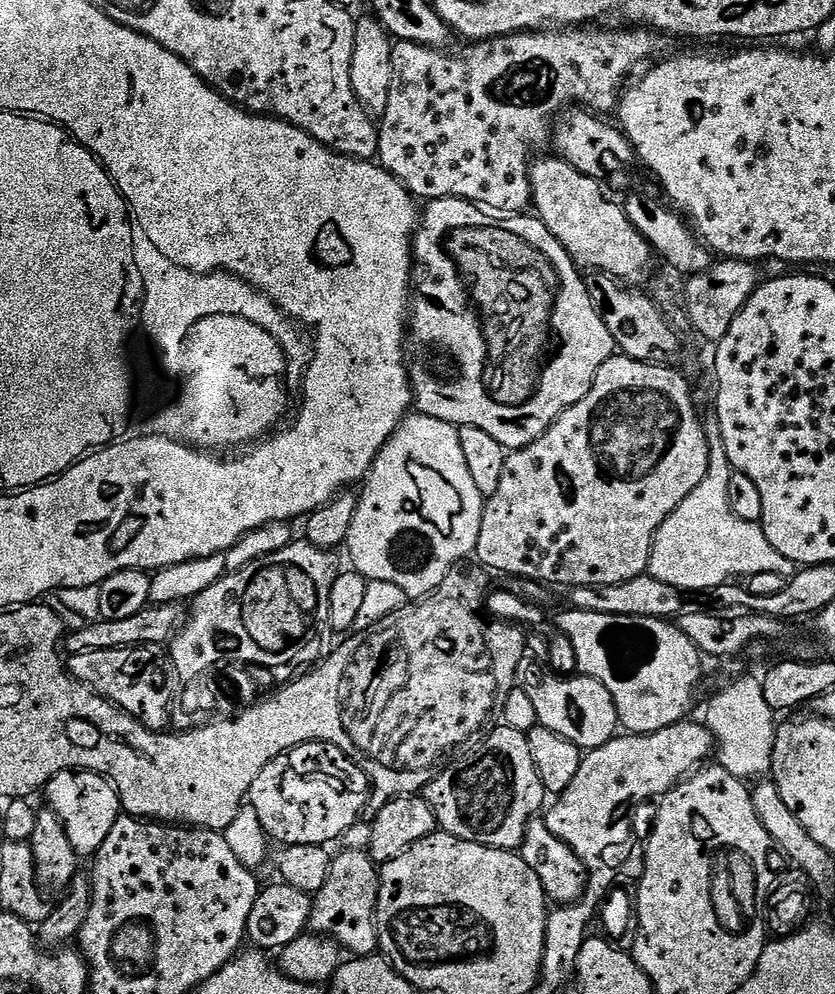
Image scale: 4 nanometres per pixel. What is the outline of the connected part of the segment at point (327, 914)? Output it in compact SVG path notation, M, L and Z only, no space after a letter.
M337 851L322 890L312 896L312 913L308 919L311 931L335 940L345 953L353 957L373 955L380 946L376 929L379 889L380 868L367 852Z

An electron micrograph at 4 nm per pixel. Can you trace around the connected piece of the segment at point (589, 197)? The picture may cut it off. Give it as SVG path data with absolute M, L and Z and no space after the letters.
M552 154L531 163L529 180L537 219L558 238L577 265L613 276L625 285L640 286L652 268L652 247L632 225L623 207L617 201L615 204L608 200L609 193L599 181L582 174L567 161Z

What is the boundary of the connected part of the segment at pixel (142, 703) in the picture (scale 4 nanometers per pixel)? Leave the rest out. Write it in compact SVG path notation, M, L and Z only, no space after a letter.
M142 644L138 648L77 652L67 657L66 668L72 679L93 688L99 696L152 732L163 732L169 727L168 707L177 699L178 679L172 658L161 645Z

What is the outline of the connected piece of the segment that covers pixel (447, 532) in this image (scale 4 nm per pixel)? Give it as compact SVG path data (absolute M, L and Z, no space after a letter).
M409 414L396 427L396 433L382 446L382 450L376 455L376 460L372 464L372 469L368 471L368 475L359 489L354 510L354 522L350 522L350 534L346 541L348 556L352 559L351 567L355 571L361 572L367 581L394 582L394 586L402 586L405 597L427 598L442 586L446 574L455 564L467 561L475 553L485 503L485 496L478 490L478 486L474 486L474 477L470 474L470 466L466 466L466 454L462 454L460 428L457 425L442 422L438 418Z

